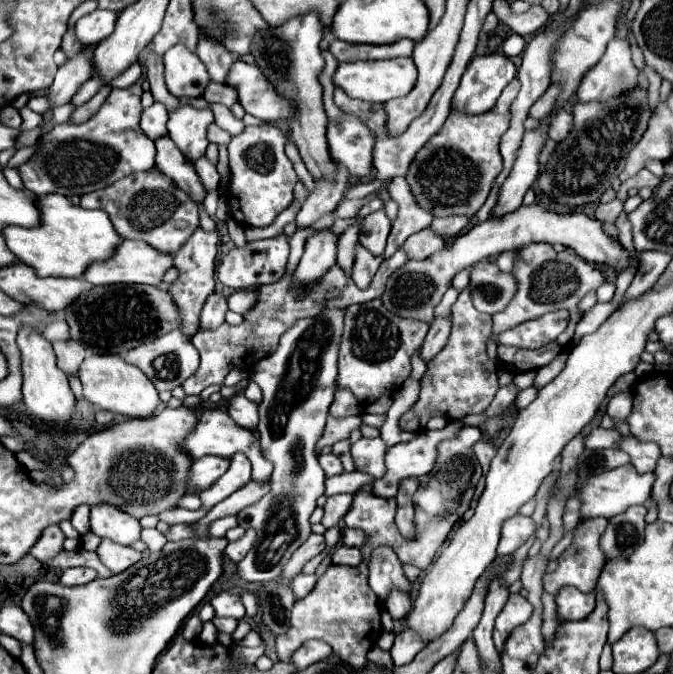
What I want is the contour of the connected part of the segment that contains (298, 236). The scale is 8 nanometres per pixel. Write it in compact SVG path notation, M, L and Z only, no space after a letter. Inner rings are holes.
M299 229L295 231L289 239L289 245L291 245L291 255L289 255L289 265L287 265L287 273L293 273L301 255L303 255L303 247L305 247L305 241L307 237L313 233L313 229Z

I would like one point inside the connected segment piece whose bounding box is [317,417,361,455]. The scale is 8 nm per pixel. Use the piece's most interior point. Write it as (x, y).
(336, 429)

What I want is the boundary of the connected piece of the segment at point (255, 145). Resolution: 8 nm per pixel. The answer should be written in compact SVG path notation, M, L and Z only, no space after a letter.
M263 123L259 127L245 127L243 133L235 135L229 143L229 213L245 227L267 227L275 217L293 203L293 187L299 181L293 163L285 155L287 135L271 125Z

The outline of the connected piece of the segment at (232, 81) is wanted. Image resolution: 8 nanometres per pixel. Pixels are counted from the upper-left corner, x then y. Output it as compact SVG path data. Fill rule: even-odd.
M235 61L227 85L237 89L239 103L245 111L263 121L281 121L295 115L295 105L275 91L257 65Z

